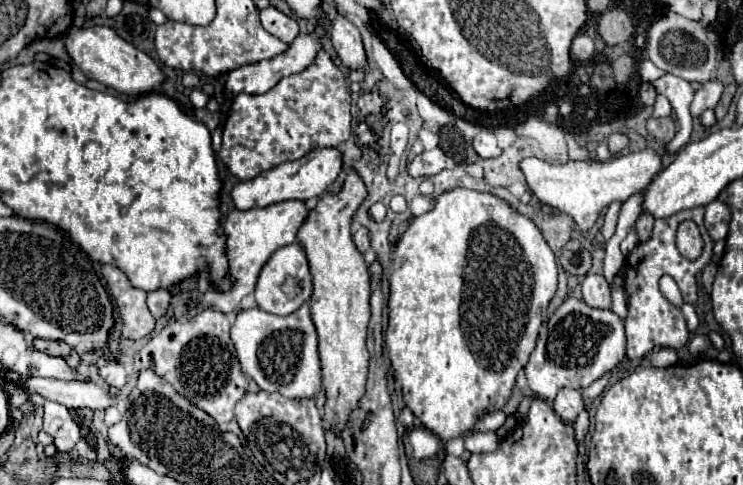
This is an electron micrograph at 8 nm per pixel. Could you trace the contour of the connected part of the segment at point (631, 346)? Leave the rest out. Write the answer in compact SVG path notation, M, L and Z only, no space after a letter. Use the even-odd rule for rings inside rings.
M691 208L691 210L681 210L669 218L657 218L653 224L651 238L647 242L639 242L625 260L625 276L623 276L623 286L625 292L629 292L629 314L625 318L625 330L627 330L627 356L631 360L641 360L645 354L653 352L655 348L681 348L689 342L689 330L682 315L681 309L673 306L663 294L659 292L659 278L663 274L673 276L673 280L679 284L679 290L685 300L697 300L697 274L711 262L713 256L713 240L707 234L703 226L703 214L705 208ZM683 220L693 220L701 228L701 236L705 240L705 250L697 262L685 260L677 246L675 246L675 230L679 222Z

